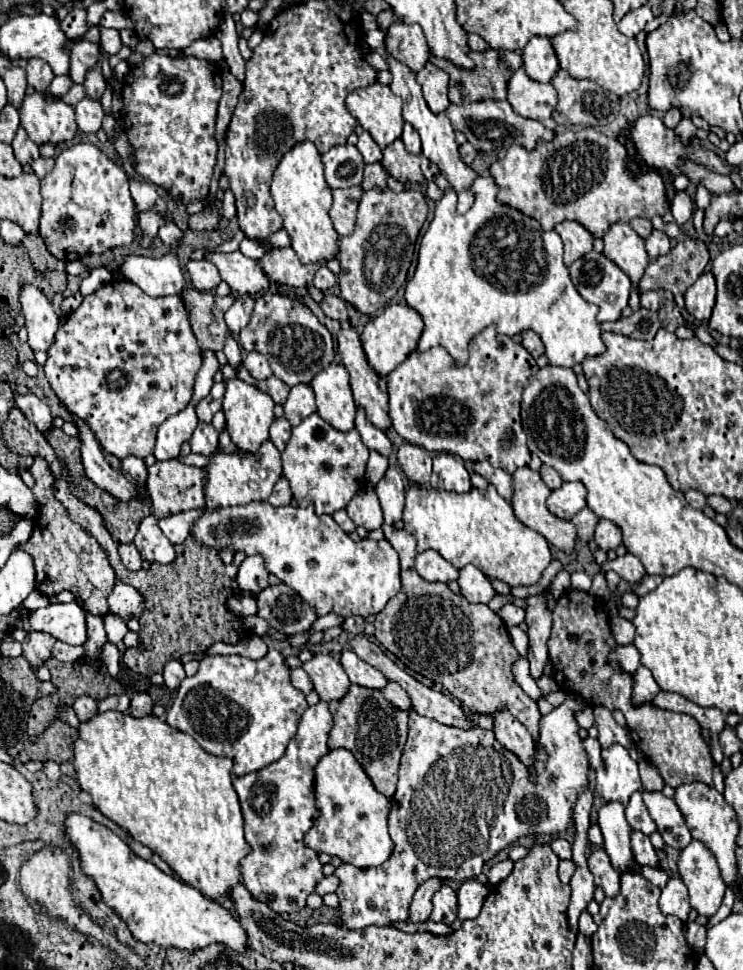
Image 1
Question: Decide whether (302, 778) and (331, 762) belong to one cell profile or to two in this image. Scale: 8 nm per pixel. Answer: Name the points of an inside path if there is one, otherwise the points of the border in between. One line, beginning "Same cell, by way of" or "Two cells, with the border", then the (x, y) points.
Two cells, with the border (319, 854), (313, 849), (306, 847), (303, 844), (303, 840), (318, 816), (318, 810), (315, 806), (315, 768), (320, 759), (329, 750)

